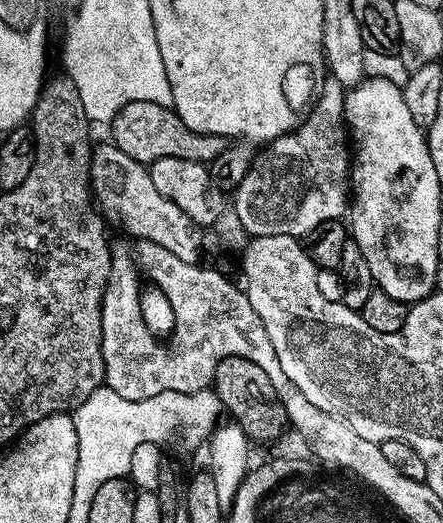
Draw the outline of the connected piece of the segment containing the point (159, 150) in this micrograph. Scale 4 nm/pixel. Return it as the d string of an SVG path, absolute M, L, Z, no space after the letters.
M136 100L120 108L113 122L109 123L108 130L114 137L111 138L113 145L118 146L120 152L124 152L124 156L132 156L132 160L143 164L164 160L164 156L177 156L180 160L214 164L221 159L218 157L228 146L227 139L221 138L218 134L201 134L188 128L188 124L180 120L173 108L144 100Z

